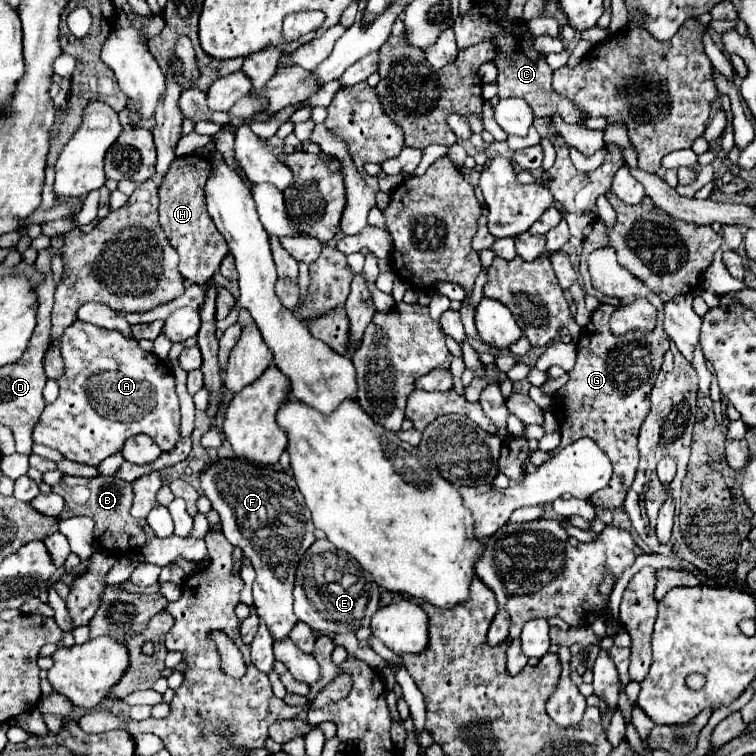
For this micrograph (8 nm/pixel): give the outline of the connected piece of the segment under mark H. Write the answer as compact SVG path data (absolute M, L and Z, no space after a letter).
M189 154L189 156L181 156L177 160L173 160L173 168L169 170L169 184L165 184L165 188L159 188L159 224L169 240L169 244L177 250L179 254L179 272L181 276L191 282L191 284L207 284L211 280L211 276L215 274L215 270L219 268L223 256L229 252L225 238L219 234L219 230L215 228L213 218L207 214L207 202L205 202L205 184L209 178L209 162L205 156L201 154Z

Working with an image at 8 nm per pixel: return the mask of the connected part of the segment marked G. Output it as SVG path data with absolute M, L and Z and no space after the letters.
M651 292L647 300L653 302L657 312L659 312L655 330L649 336L641 336L641 332L631 332L629 336L615 338L609 332L609 318L615 312L615 308L609 306L609 304L601 304L601 308L591 314L591 322L581 330L585 334L581 334L581 338L579 338L577 362L575 362L575 368L569 372L569 382L563 384L553 394L553 402L551 402L551 412L557 416L559 430L561 430L559 448L563 448L563 444L571 444L573 440L579 440L579 438L587 436L587 438L593 438L599 444L599 448L609 456L609 460L613 464L613 476L611 476L611 480L605 488L597 490L589 498L593 506L601 506L601 508L607 508L607 510L623 508L625 494L627 494L627 490L631 488L631 484L635 480L635 472L637 472L637 464L639 464L639 450L637 450L639 428L641 428L645 416L649 414L649 392L653 388L653 380L657 378L657 372L661 370L663 356L669 350L669 338L665 336L665 332L661 328L663 300L655 292Z

